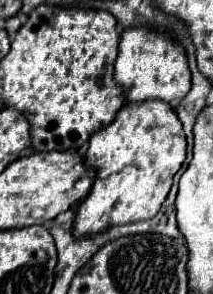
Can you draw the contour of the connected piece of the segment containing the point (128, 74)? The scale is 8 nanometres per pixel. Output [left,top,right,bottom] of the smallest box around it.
[114,30,190,106]

